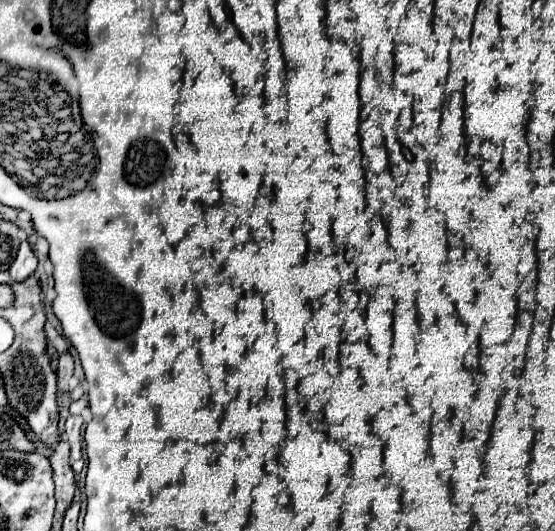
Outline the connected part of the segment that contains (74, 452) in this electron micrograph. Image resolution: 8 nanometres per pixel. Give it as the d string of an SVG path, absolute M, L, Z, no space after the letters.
M69 415L67 423L65 423L65 439L71 447L69 451L69 459L77 461L81 457L81 425L83 425L83 417L81 415Z

